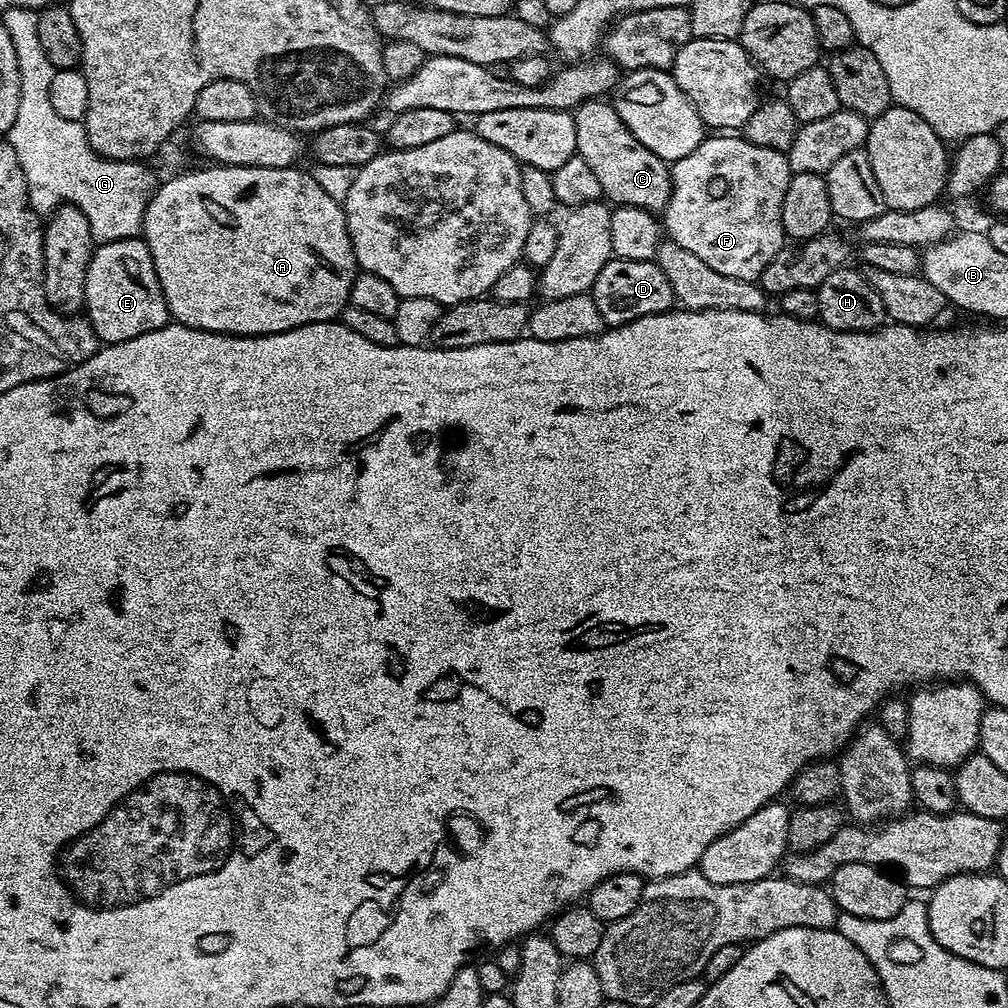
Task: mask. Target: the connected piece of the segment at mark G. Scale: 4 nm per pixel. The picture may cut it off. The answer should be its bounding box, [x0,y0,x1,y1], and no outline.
[2,8,158,241]

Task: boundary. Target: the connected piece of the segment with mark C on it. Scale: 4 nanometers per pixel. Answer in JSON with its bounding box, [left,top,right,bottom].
[572,99,672,214]

